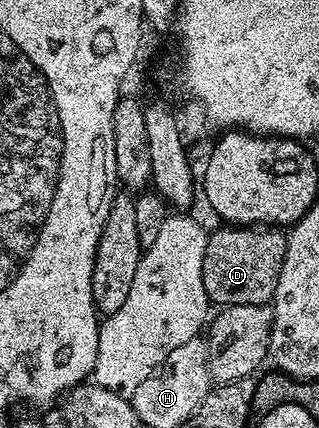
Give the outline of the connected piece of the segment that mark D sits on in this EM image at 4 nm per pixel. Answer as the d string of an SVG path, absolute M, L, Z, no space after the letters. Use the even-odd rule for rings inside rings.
M245 226L221 227L209 235L204 248L204 292L215 307L264 306L273 299L276 284L280 280L280 268L284 264L287 235L278 228L247 228Z

